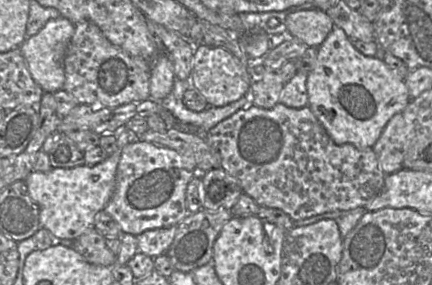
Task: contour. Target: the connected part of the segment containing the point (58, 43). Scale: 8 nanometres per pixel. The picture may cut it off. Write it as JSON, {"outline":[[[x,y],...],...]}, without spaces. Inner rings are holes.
{"outline":[[[60,16],[49,20],[19,47],[32,78],[44,92],[55,93],[63,89],[64,56],[74,31],[75,24]]]}

